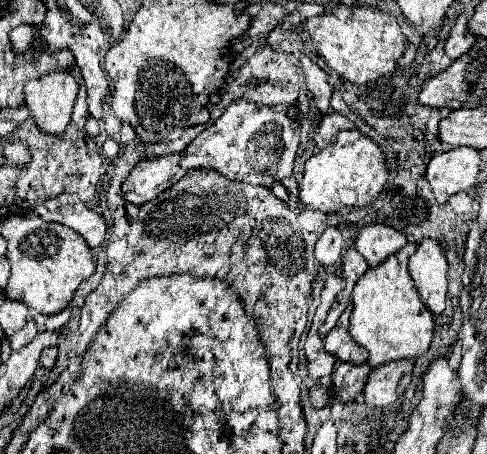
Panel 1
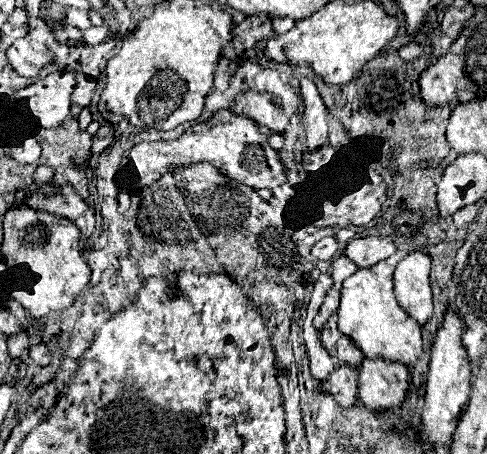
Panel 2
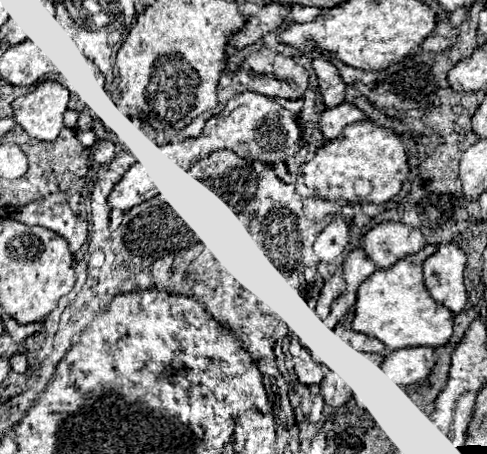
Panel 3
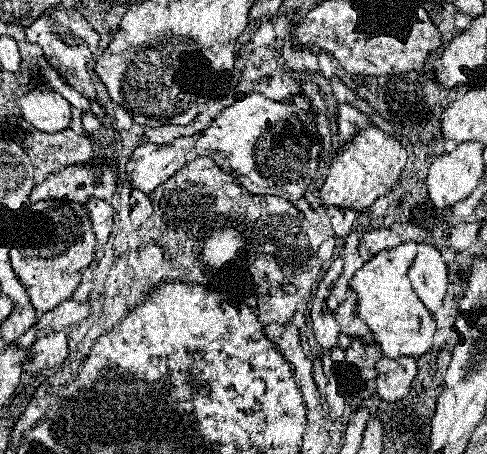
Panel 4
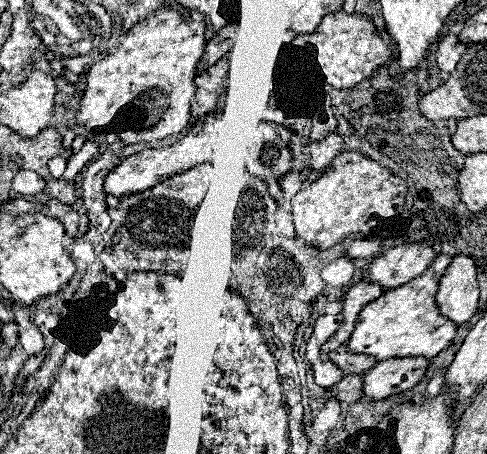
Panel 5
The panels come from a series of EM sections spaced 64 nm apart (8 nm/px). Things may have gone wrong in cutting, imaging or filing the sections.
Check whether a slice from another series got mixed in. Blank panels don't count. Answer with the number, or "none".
none

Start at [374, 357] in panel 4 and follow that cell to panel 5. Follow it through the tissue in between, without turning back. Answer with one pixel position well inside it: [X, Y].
[349, 390]

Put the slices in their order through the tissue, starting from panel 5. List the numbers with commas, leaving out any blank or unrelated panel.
5, 2, 3, 1, 4

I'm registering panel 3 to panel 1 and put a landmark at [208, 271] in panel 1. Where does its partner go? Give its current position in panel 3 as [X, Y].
[176, 288]

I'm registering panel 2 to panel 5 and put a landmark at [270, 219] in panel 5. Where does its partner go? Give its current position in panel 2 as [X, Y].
[257, 212]

